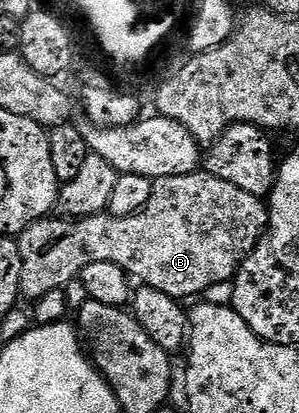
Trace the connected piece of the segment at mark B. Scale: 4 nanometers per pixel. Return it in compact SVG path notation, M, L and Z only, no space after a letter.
M208 173L163 177L154 182L148 201L130 215L102 213L82 219L46 217L26 227L19 236L23 253L21 294L26 300L35 301L47 293L64 289L80 276L83 269L87 269L87 265L115 257L121 268L144 286L154 287L173 299L189 301L192 295L204 296L205 291L211 289L211 285L219 285L219 281L232 280L241 268L241 262L256 249L268 225L266 204L251 193L243 193L243 189L231 185L231 181L223 181Z

